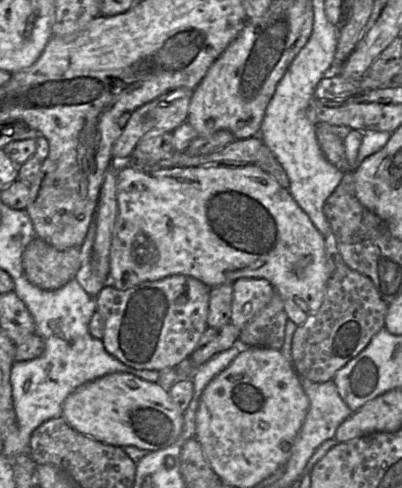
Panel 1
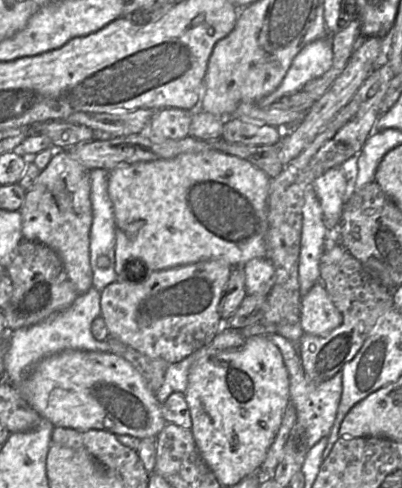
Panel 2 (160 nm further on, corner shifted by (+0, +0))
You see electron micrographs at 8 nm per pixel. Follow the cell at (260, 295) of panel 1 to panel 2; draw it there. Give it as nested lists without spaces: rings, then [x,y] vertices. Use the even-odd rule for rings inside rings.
[[[254,258],[243,265],[247,295],[267,296],[275,282],[275,269],[266,258]]]

